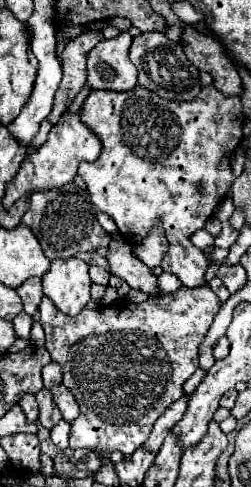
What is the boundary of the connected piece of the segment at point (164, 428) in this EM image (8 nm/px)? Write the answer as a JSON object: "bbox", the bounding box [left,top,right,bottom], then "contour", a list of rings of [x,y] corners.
{"bbox":[144,397,188,453],"contour":[[[180,397],[180,401],[174,401],[174,403],[158,417],[158,421],[156,421],[156,425],[154,425],[148,441],[144,443],[144,447],[146,447],[148,451],[154,451],[154,453],[156,453],[156,451],[160,449],[164,437],[172,431],[172,425],[176,425],[176,421],[180,421],[180,417],[184,417],[186,407],[188,407],[188,397]]]}

